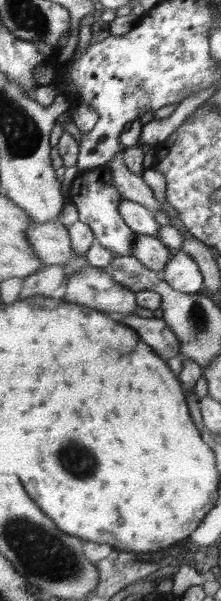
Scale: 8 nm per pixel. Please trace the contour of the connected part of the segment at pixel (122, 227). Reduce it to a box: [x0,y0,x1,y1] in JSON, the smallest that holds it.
[67,164,137,256]

